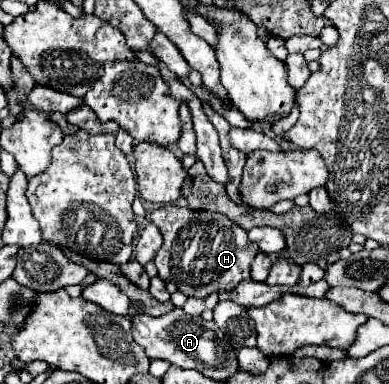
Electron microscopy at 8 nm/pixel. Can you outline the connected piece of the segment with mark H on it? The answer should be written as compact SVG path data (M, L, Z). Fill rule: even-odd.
M168 204L156 208L150 218L164 236L164 244L160 246L154 258L158 276L164 282L172 280L182 294L206 298L212 292L230 292L238 286L238 282L252 278L250 264L258 248L252 242L248 242L246 232L224 214L210 210L190 210L176 204ZM196 236L198 242L194 244Z

